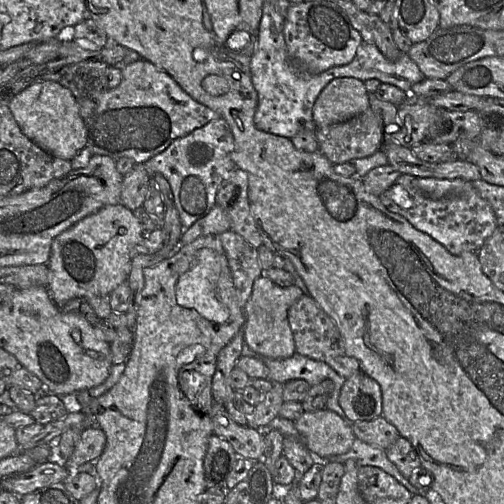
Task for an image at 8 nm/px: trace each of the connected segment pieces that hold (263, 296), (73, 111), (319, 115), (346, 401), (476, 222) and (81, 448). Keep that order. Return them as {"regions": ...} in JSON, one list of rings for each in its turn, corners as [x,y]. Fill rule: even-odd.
{"regions":[[[[264,274],[254,281],[251,296],[244,307],[246,321],[242,329],[244,341],[251,350],[273,359],[289,358],[296,352],[288,310],[303,294],[297,285],[281,287]]],[[[34,83],[18,93],[8,107],[23,134],[49,154],[71,161],[86,146],[86,126],[80,116],[77,99],[59,83]]],[[[354,77],[333,79],[318,95],[313,107],[317,128],[347,121],[369,108],[365,82]]],[[[360,371],[345,380],[339,404],[350,423],[373,420],[382,415],[381,387],[376,380]]],[[[405,173],[399,176],[395,185],[404,186],[400,189],[399,197],[405,200],[405,205],[399,206],[399,215],[439,242],[451,254],[477,252],[498,226],[489,202],[481,197],[471,182],[464,179],[417,177]]],[[[97,426],[88,427],[82,431],[80,440],[69,459],[61,462],[72,474],[84,463],[94,463],[103,453],[105,445],[105,432]]]]}

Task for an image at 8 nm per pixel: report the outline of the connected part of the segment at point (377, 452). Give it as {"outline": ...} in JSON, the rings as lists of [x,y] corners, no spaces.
{"outline":[[[357,438],[351,449],[345,454],[335,456],[328,461],[339,462],[345,464],[349,459],[355,460],[359,466],[371,465],[379,467],[386,473],[396,478],[404,485],[413,495],[419,493],[418,490],[411,485],[408,478],[405,478],[397,469],[397,467],[388,459],[386,451],[378,446],[369,445]]]}

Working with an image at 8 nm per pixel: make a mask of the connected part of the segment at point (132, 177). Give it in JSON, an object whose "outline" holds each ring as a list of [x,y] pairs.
{"outline":[[[135,164],[123,178],[120,203],[132,211],[143,206],[151,178],[143,164]]]}

